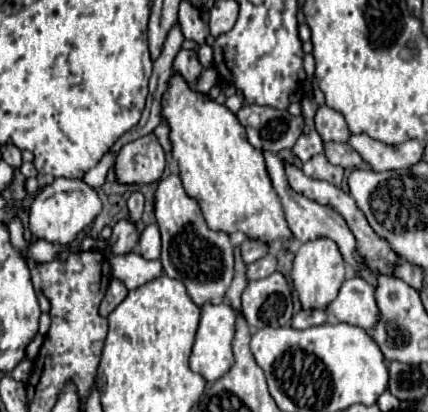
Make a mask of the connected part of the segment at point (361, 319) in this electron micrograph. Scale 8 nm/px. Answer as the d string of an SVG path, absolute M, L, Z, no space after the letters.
M361 276L345 280L339 296L325 310L333 314L339 322L363 326L365 330L371 330L373 324L379 320L375 288Z

